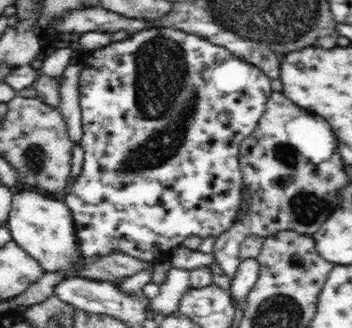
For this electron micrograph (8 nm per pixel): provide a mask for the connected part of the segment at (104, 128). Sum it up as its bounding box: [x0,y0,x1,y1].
[63,27,273,264]

